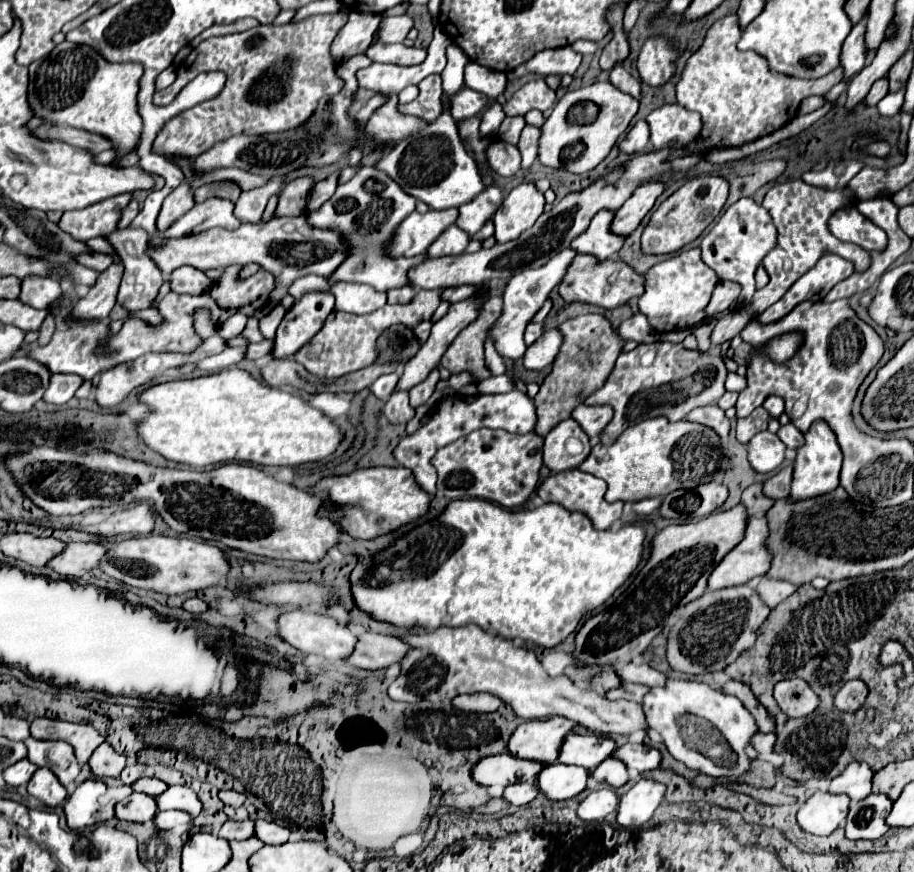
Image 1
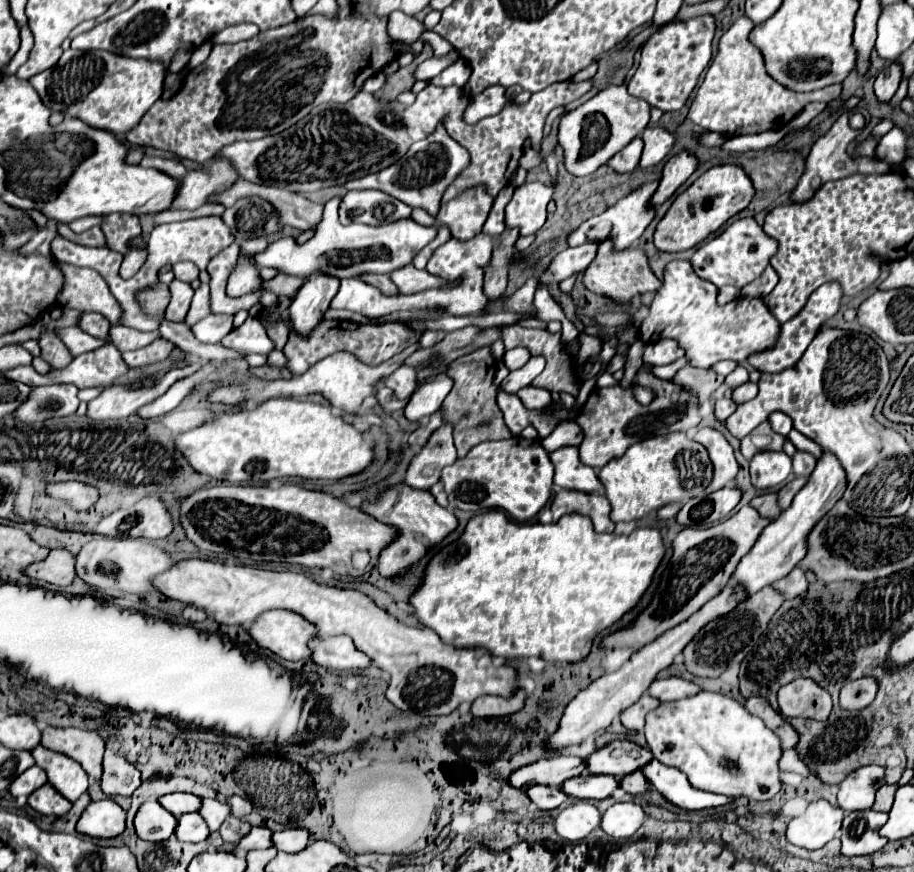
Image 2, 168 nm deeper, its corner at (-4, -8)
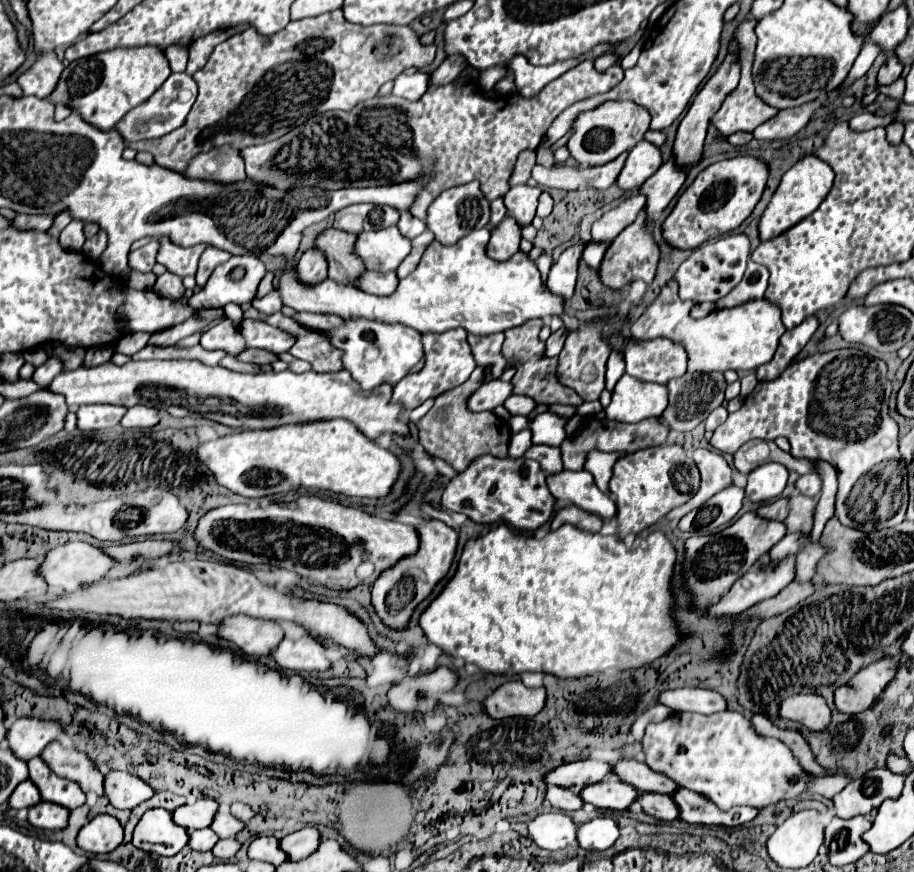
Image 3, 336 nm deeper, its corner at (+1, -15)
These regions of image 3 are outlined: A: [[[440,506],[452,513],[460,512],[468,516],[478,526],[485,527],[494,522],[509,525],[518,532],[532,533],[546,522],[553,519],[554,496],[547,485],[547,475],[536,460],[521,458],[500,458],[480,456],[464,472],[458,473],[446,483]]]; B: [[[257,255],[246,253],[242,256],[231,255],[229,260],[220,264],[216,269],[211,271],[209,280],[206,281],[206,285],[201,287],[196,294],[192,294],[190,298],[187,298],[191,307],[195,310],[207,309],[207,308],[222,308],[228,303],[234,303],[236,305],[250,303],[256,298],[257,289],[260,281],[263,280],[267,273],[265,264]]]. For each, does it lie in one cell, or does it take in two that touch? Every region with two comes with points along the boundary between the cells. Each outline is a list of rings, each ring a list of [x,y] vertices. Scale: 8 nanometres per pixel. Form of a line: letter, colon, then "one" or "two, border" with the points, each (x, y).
A: one
B: one

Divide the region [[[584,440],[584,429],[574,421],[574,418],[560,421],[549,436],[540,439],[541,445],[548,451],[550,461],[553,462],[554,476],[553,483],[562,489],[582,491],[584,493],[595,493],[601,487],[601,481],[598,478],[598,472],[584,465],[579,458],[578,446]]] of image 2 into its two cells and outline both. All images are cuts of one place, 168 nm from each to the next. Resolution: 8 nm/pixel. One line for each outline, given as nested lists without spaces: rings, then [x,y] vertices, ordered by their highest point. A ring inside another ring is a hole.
[[[574,418],[560,421],[549,436],[540,439],[548,453],[560,449],[566,445],[581,446],[584,440],[584,429],[574,421]]]
[[[566,445],[552,453],[548,453],[548,456],[550,461],[553,462],[554,467],[553,483],[560,488],[582,491],[584,493],[595,493],[602,487],[601,481],[598,478],[598,472],[589,468],[589,465],[584,465],[579,458],[578,446]]]

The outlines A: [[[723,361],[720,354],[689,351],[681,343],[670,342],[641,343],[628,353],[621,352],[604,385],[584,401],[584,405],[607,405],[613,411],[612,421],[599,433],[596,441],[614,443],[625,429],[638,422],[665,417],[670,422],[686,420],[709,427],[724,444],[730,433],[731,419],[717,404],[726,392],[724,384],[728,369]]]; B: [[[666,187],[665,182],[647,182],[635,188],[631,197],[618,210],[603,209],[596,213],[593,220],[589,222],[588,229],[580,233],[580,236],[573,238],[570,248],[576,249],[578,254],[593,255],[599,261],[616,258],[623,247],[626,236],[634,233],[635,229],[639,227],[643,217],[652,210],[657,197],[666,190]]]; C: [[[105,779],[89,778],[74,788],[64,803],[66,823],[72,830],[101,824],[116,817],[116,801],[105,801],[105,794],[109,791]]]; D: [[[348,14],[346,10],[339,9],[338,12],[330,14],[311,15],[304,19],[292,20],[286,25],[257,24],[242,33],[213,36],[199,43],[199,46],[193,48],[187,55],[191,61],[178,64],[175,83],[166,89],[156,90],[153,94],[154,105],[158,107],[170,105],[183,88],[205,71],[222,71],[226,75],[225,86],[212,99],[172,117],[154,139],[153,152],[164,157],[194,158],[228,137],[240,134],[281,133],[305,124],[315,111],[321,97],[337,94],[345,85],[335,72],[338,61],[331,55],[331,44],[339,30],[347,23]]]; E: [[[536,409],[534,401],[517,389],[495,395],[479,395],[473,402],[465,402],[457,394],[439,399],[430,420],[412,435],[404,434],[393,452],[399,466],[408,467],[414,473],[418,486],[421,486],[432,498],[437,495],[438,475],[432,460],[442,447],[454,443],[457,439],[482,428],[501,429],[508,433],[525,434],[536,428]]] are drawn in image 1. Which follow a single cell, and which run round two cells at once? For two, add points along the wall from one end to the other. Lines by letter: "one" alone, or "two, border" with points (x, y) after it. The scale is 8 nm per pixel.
A: two, border (716, 403), (693, 408), (685, 416), (686, 419)
B: two, border (616, 211), (610, 228), (614, 232), (625, 236)
C: one
D: one
E: one

